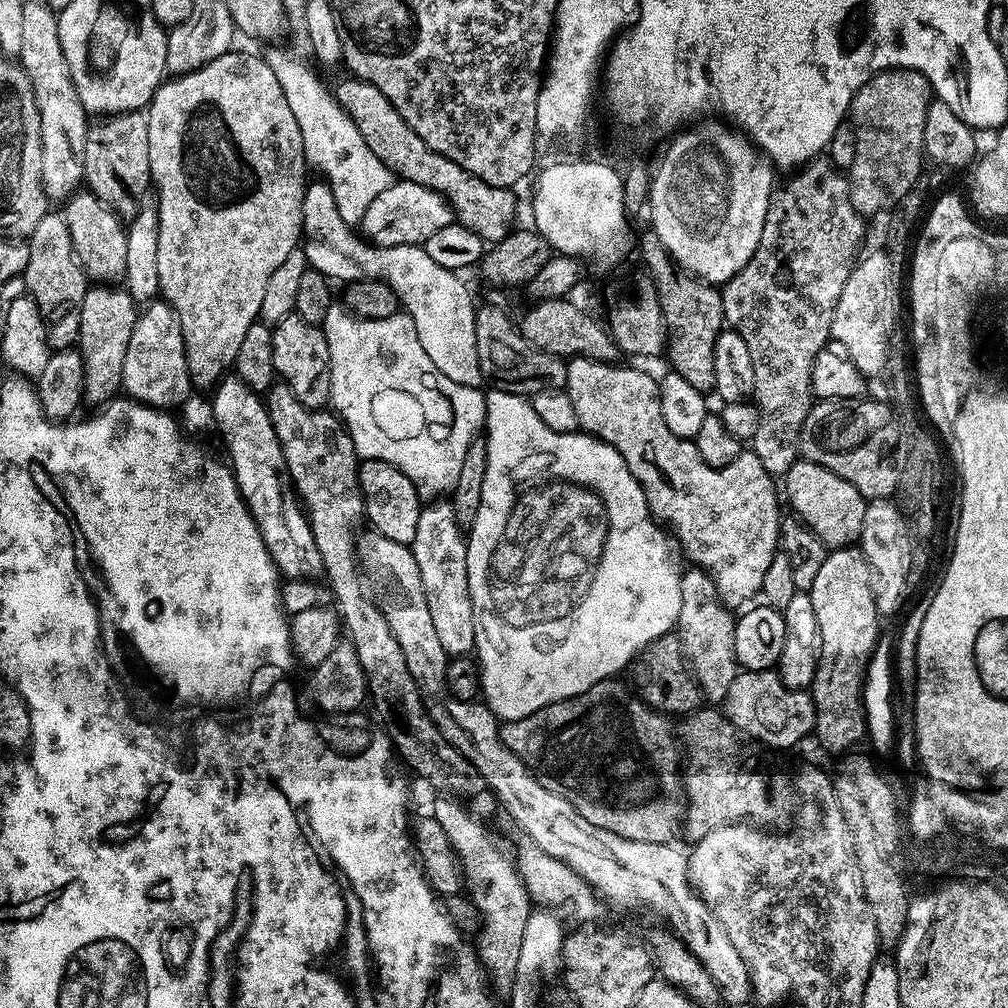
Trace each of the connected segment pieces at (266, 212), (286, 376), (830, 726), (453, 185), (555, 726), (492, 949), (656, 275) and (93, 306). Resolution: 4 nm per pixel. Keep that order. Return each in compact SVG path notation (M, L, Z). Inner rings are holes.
M229 50L208 64L196 68L192 72L185 72L169 79L160 85L152 96L151 104L147 105L148 118L148 149L150 158L148 165L152 171L154 196L156 192L156 228L154 224L154 239L156 241L156 271L154 279L160 283L159 295L180 296L180 276L188 270L188 298L186 304L202 304L202 324L240 324L236 328L236 338L242 338L242 330L246 324L257 323L262 310L262 298L266 294L266 282L270 282L270 274L282 266L282 262L301 243L302 238L296 234L296 224L303 226L302 204L306 187L304 180L304 143L302 130L298 130L298 118L294 118L294 110L290 110L290 102L286 102L286 94L269 66L267 59L259 60L248 52ZM174 256L188 256L186 264L178 264L180 260Z
M299 314L288 316L272 328L272 349L276 376L307 408L323 409L331 398L330 347L319 323L311 324Z
M849 546L847 548L837 548L829 551L828 557L822 562L822 567L818 569L818 575L814 577L814 586L811 590L811 598L814 602L814 618L818 622L818 630L820 631L820 643L818 645L818 659L816 661L816 677L812 679L812 686L810 695L814 706L816 707L816 726L814 729L815 739L820 739L820 744L824 748L829 748L832 752L837 754L847 753L849 750L855 749L856 744L860 739L864 740L866 736L865 729L865 713L864 713L864 684L865 676L868 673L869 660L872 659L873 652L876 649L877 637L882 632L882 627L876 616L878 617L878 609L876 607L877 593L874 591L874 573L868 566L868 559L864 557L863 551L859 547Z
M347 79L334 88L336 101L342 105L354 126L358 126L366 146L374 150L376 157L400 180L409 180L443 196L451 205L455 219L481 240L497 242L506 239L516 224L516 200L511 196L513 193L507 188L495 188L482 182L482 178L470 174L458 166L458 162L430 150L430 146L426 146L426 142L414 134L398 110L394 110L382 90L365 80Z
M609 678L607 680L600 680L594 686L585 688L582 694L577 696L565 696L558 702L553 704L544 704L536 712L530 712L526 718L518 718L517 720L505 720L499 725L500 740L504 743L504 746L508 750L512 751L517 760L530 767L533 774L537 779L542 782L542 786L545 786L552 793L557 793L559 796L565 797L571 802L573 808L577 812L577 815L590 826L592 824L610 830L612 835L618 838L631 839L632 841L644 841L654 843L669 843L673 838L672 834L679 832L682 819L684 816L684 808L682 812L682 798L684 796L682 788L680 786L680 772L679 769L674 767L657 767L655 763L651 762L646 754L645 748L641 740L637 739L635 719L638 715L637 708L638 697L632 697L622 685L619 684L619 679Z
M448 799L450 800L440 800L430 808L430 815L438 820L449 839L459 861L466 892L468 888L468 896L472 899L473 906L480 911L480 916L484 919L484 933L480 936L480 944L478 943L478 955L483 971L491 977L494 984L496 979L498 987L508 990L515 981L519 950L522 948L527 919L534 911L534 900L529 896L515 863L500 853L499 846L484 829L483 822L475 820L459 804L459 799Z
M651 230L645 232L641 240L639 237L638 252L640 248L640 256L648 267L647 275L656 285L658 302L664 315L666 357L672 363L669 364L671 371L686 378L694 390L711 393L716 387L714 346L726 324L721 289L688 275L662 246L658 234Z
M92 286L89 287L88 293L86 294L86 298L82 302L82 314L80 315L80 331L78 333L78 351L80 357L82 358L82 362L84 363L84 395L83 399L85 401L88 400L92 404L97 404L96 406L103 406L108 403L109 400L113 399L121 391L122 385L124 383L124 379L122 378L122 366L126 362L126 346L130 346L130 334L134 330L134 326L136 325L136 317L138 315L138 307L136 308L136 304L132 301L132 296L128 292L123 292L122 289L116 288L120 286Z

